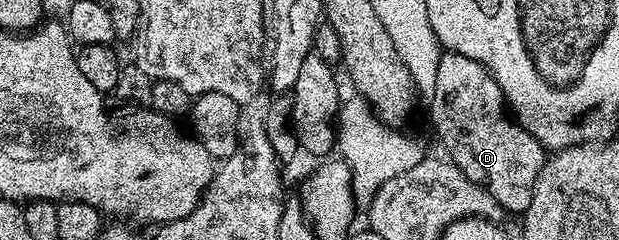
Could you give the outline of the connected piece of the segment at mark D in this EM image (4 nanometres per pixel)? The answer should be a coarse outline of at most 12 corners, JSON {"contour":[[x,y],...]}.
{"contour":[[441,53],[432,126],[443,153],[523,215],[544,145],[470,56]]}

